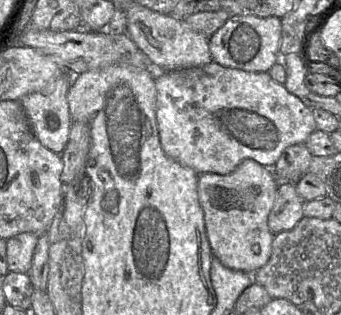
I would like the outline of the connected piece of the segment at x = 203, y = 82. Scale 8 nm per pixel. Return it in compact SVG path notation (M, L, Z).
M214 61L209 64L180 69L174 71L160 71L153 74L157 91L156 119L159 131L160 143L165 154L183 166L190 167L198 174L211 172L217 174L229 174L233 172L244 159L253 159L259 164L273 168L281 153L289 146L305 143L307 138L317 129L313 111L305 106L296 95L290 93L284 84L272 79L268 72L249 72L241 69L228 68Z

